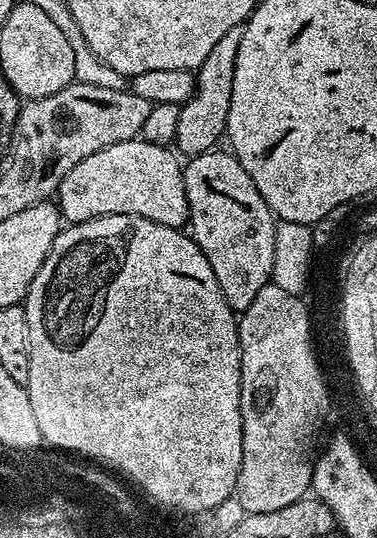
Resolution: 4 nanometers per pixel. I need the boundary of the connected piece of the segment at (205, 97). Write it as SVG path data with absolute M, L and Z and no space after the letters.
M241 27L228 30L216 46L212 46L208 58L196 70L194 77L194 93L187 104L179 107L180 120L176 122L176 136L173 147L183 157L199 156L201 152L209 152L214 144L226 135L228 122L228 106L232 102L232 74L236 74L236 50L240 50Z

